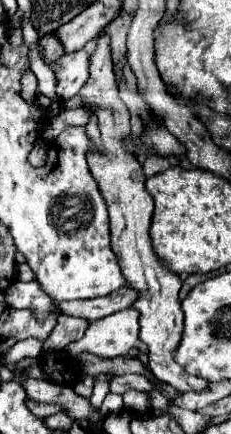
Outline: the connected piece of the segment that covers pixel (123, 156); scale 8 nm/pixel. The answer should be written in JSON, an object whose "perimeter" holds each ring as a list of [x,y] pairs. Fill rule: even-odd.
{"perimeter":[[[102,30],[96,38],[96,48],[90,56],[90,76],[78,96],[82,100],[82,106],[92,112],[88,124],[84,126],[88,138],[94,142],[88,154],[88,166],[108,204],[112,228],[110,244],[114,246],[114,254],[118,254],[118,264],[122,266],[126,286],[138,290],[138,302],[134,302],[134,308],[140,312],[140,340],[146,342],[150,348],[150,370],[160,382],[174,386],[178,392],[204,390],[208,388],[208,382],[198,376],[186,374],[186,370],[182,370],[182,366],[178,366],[174,360],[174,350],[180,342],[184,322],[178,300],[182,280],[176,272],[168,270],[162,264],[158,254],[154,254],[150,242],[148,230],[152,222],[154,200],[150,198],[150,192],[144,186],[146,176],[142,172],[140,162],[134,154],[124,152],[124,140],[130,134],[130,114],[118,94],[116,76],[112,72],[110,36],[106,34],[106,30]]]}

